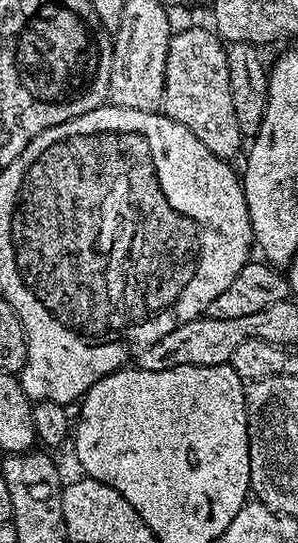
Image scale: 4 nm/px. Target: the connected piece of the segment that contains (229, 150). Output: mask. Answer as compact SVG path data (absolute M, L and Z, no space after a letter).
M193 25L190 29L179 30L178 33L176 30L170 36L165 60L165 82L159 109L175 123L187 127L187 131L195 134L216 157L233 159L233 156L240 151L243 138L235 119L235 107L231 107L231 79L227 71L227 45L212 28L200 29L199 26Z

